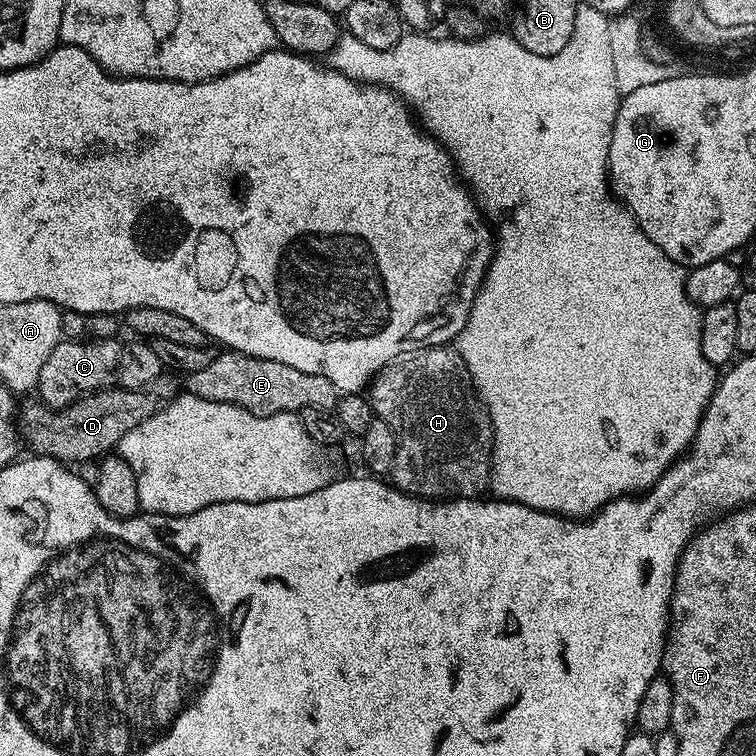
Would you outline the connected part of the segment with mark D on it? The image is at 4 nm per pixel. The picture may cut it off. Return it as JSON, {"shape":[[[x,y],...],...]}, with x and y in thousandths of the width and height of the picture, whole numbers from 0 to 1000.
{"shape":[[[228,495],[216,499],[218,524],[208,516],[172,516],[149,511],[136,513],[134,519],[112,521],[95,534],[73,542],[57,532],[37,534],[33,540],[30,536],[24,545],[25,575],[30,586],[32,582],[37,586],[38,599],[65,603],[86,616],[102,616],[101,614],[111,614],[122,607],[126,610],[147,599],[160,579],[177,569],[177,563],[202,550],[218,533],[220,525],[231,525],[241,513],[239,504],[237,508],[233,503],[237,501]]]}

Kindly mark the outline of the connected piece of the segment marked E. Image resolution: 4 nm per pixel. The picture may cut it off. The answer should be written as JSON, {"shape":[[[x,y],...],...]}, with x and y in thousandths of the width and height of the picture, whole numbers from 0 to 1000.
{"shape":[[[306,463],[287,468],[272,489],[247,493],[246,519],[278,532],[299,532],[324,540],[337,550],[361,550],[374,545],[397,548],[405,540],[439,542],[447,528],[442,509],[421,495],[405,495],[389,489],[389,484],[378,484],[378,479],[357,479],[352,474],[336,474]]]}

